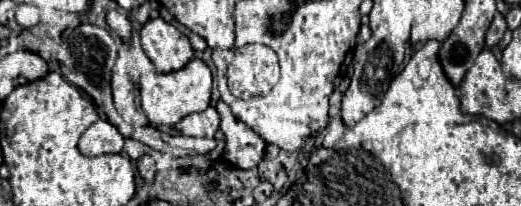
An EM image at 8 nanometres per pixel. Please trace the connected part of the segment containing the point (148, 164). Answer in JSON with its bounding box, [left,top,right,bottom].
[136,154,156,182]

